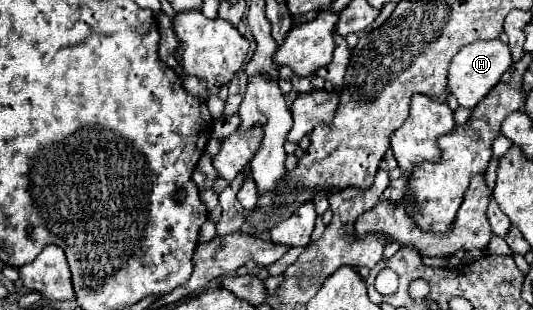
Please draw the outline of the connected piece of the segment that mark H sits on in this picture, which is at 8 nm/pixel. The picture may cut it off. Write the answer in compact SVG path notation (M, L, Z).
M475 41L465 45L451 61L449 67L449 89L461 107L473 109L501 79L501 75L511 67L511 51L507 43L495 41Z

